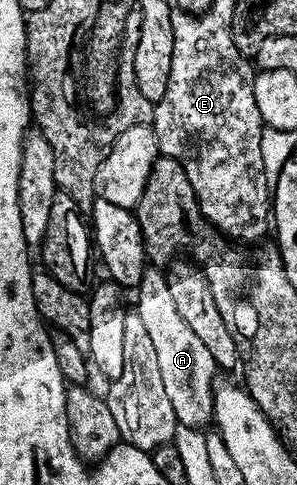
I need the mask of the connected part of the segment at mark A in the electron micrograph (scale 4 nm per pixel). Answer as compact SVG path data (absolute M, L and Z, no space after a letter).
M150 267L143 272L142 282L136 286L138 305L136 312L144 323L152 339L153 348L160 363L161 378L164 379L165 394L175 412L179 426L196 429L209 426L214 408L214 391L216 366L208 347L192 332L192 327L184 323L184 319L176 311L176 303L172 300L172 291L168 287L165 272L158 267Z

